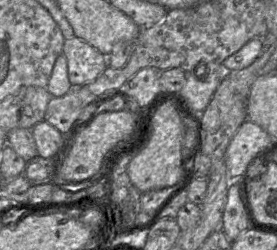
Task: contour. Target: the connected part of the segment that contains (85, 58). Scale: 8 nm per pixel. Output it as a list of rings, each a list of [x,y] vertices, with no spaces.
[[[76,36],[65,39],[63,54],[67,59],[68,78],[72,86],[94,81],[108,68],[108,57]]]

